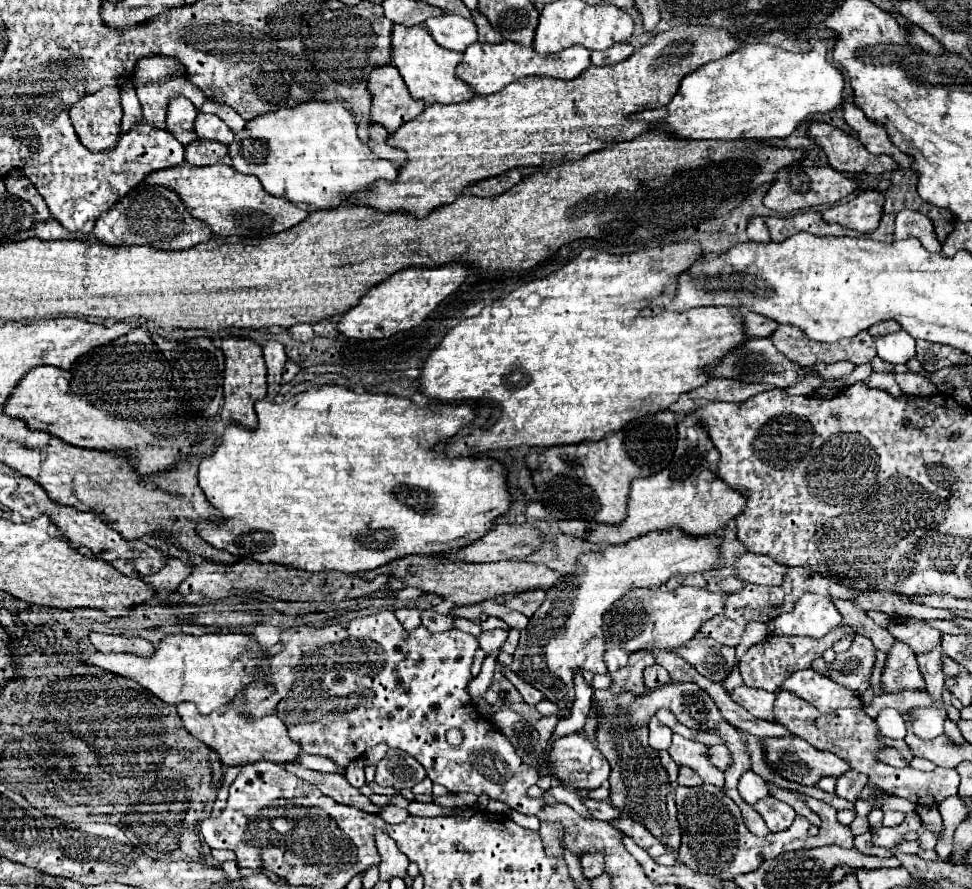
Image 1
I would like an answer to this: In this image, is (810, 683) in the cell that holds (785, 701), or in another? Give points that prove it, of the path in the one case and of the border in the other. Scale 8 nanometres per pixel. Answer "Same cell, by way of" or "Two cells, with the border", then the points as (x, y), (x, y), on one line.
Two cells, with the border (782, 689), (794, 692), (801, 699), (807, 700), (807, 703), (815, 706), (821, 713), (832, 713), (840, 708), (863, 707)

